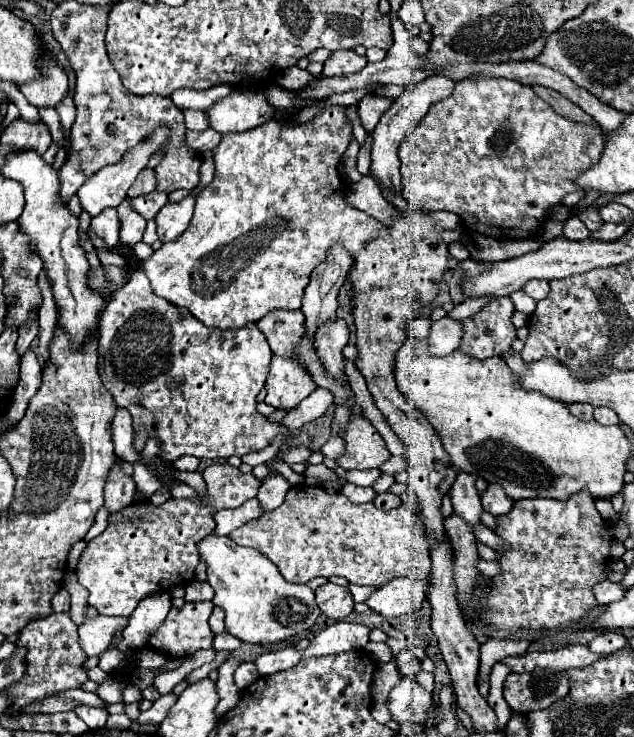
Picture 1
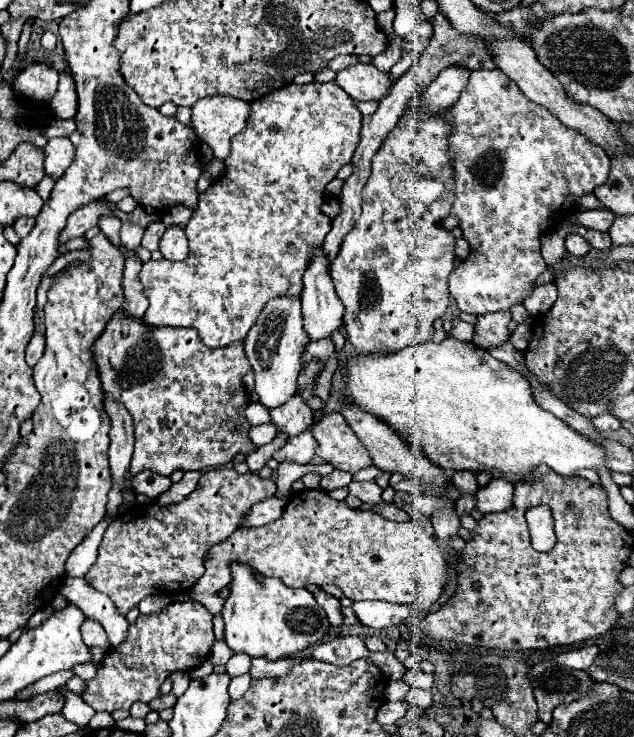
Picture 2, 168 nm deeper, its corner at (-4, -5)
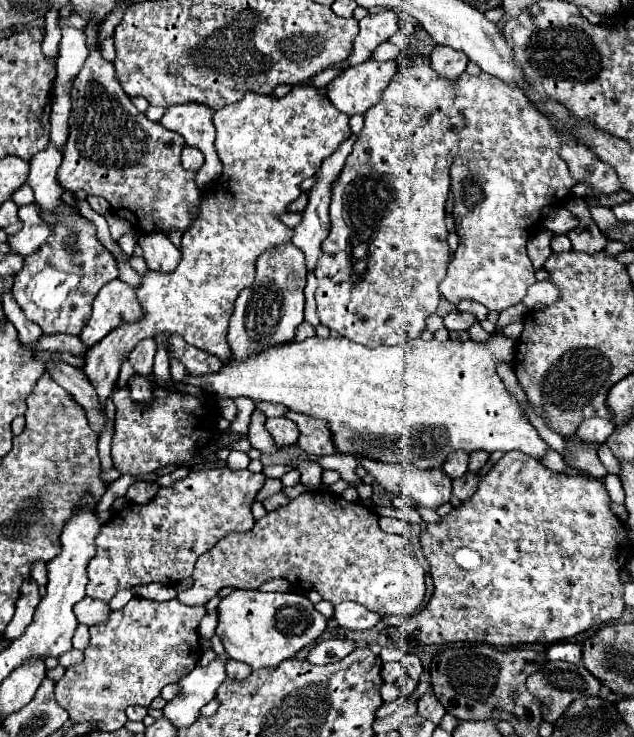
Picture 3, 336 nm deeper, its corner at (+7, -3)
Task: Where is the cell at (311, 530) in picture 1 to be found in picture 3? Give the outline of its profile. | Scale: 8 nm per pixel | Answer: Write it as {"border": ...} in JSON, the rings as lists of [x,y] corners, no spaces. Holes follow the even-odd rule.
{"border":[[[325,489],[307,491],[307,493],[301,493],[299,497],[291,499],[289,505],[279,507],[279,509],[275,509],[275,511],[269,511],[263,519],[255,521],[255,525],[253,525],[251,531],[225,535],[213,549],[209,549],[207,553],[203,553],[203,555],[197,559],[195,571],[193,571],[193,575],[191,575],[191,577],[193,577],[193,585],[191,585],[189,589],[179,591],[177,599],[179,599],[181,603],[185,603],[185,605],[205,605],[209,599],[213,599],[213,597],[217,595],[217,591],[219,591],[221,587],[257,589],[257,587],[263,585],[267,579],[283,577],[283,579],[287,579],[287,581],[293,585],[293,589],[299,589],[299,591],[317,591],[325,601],[331,601],[333,605],[339,605],[339,603],[343,603],[343,601],[357,601],[357,603],[369,607],[371,611],[379,611],[381,615],[387,615],[387,613],[391,613],[391,615],[413,615],[413,611],[423,603],[425,591],[427,591],[427,587],[425,587],[425,565],[423,565],[421,557],[419,557],[417,553],[413,553],[413,551],[415,551],[415,547],[413,547],[413,545],[409,543],[409,539],[405,539],[403,535],[385,533],[385,531],[379,527],[379,523],[377,523],[377,515],[375,515],[371,509],[367,509],[365,505],[361,505],[361,503],[349,503],[349,501],[345,501],[341,495],[329,493],[329,491],[325,491]]]}

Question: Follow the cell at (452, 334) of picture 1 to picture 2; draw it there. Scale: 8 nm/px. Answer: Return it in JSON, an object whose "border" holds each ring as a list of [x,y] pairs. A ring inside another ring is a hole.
{"border":[[[454,319],[454,329],[450,333],[454,339],[458,341],[472,341],[472,335],[474,335],[474,327],[470,323],[464,323],[462,319]]]}

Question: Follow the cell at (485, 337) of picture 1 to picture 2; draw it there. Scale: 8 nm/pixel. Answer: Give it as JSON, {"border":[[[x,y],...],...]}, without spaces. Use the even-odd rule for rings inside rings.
{"border":[[[496,311],[496,313],[484,313],[478,315],[476,323],[476,333],[474,333],[474,343],[478,347],[496,347],[508,341],[508,323],[512,315],[510,311]]]}

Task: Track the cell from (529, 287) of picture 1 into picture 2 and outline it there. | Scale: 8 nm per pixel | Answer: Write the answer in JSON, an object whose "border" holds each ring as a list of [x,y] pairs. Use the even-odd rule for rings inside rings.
{"border":[[[546,283],[546,285],[538,285],[534,287],[532,295],[524,301],[524,307],[530,315],[544,315],[556,301],[558,293],[556,293],[556,285],[554,283]]]}

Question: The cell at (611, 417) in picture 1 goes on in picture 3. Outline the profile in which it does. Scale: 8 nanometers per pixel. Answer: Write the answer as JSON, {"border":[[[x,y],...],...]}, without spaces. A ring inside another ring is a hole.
{"border":[[[591,417],[585,419],[581,423],[581,427],[577,429],[577,435],[585,437],[585,439],[597,439],[599,443],[605,443],[605,439],[613,433],[615,425],[609,419],[601,419],[601,417]]]}

